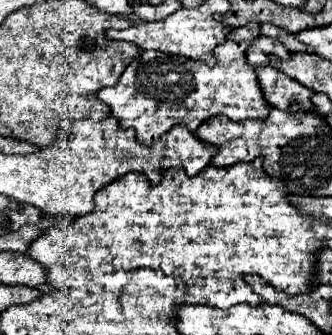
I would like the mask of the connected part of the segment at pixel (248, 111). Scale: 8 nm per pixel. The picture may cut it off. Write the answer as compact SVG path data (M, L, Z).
M223 42L215 48L215 66L207 66L205 62L195 62L189 58L179 58L155 50L145 50L139 54L121 74L119 82L115 86L99 90L95 96L111 108L111 116L119 122L123 128L135 128L137 138L141 142L157 140L161 134L165 134L173 124L183 124L191 132L199 128L199 124L209 116L227 116L235 122L247 120L247 118L265 118L269 114L269 106L263 102L263 94L259 94L259 82L255 78L253 66L245 62L245 52L249 44L247 42Z

